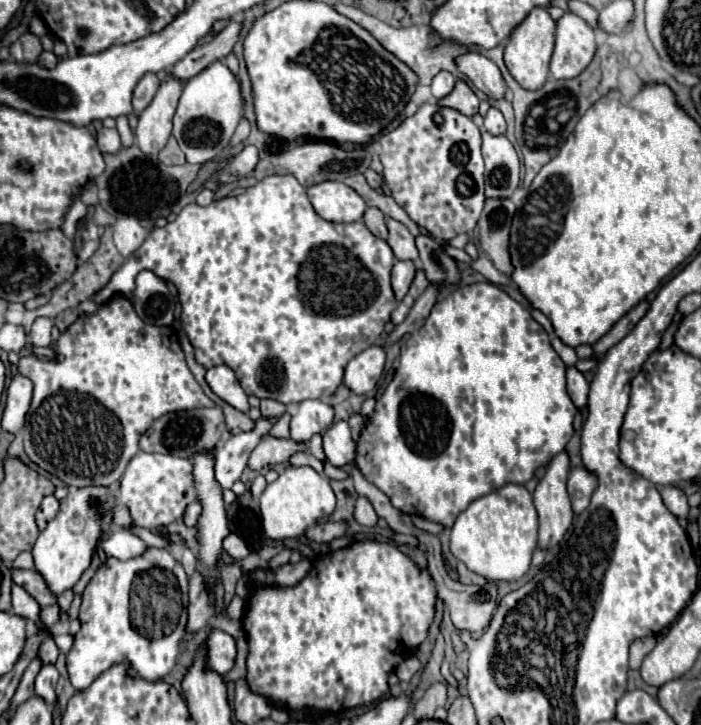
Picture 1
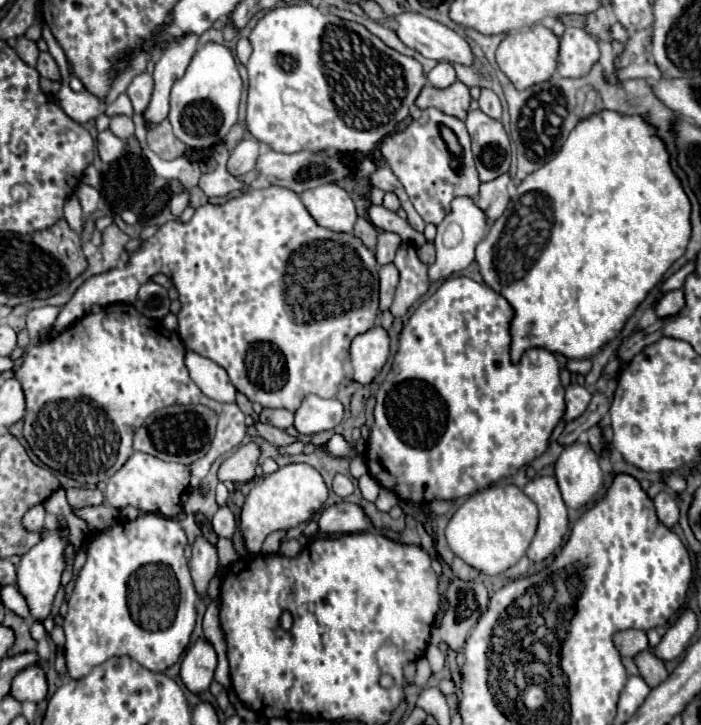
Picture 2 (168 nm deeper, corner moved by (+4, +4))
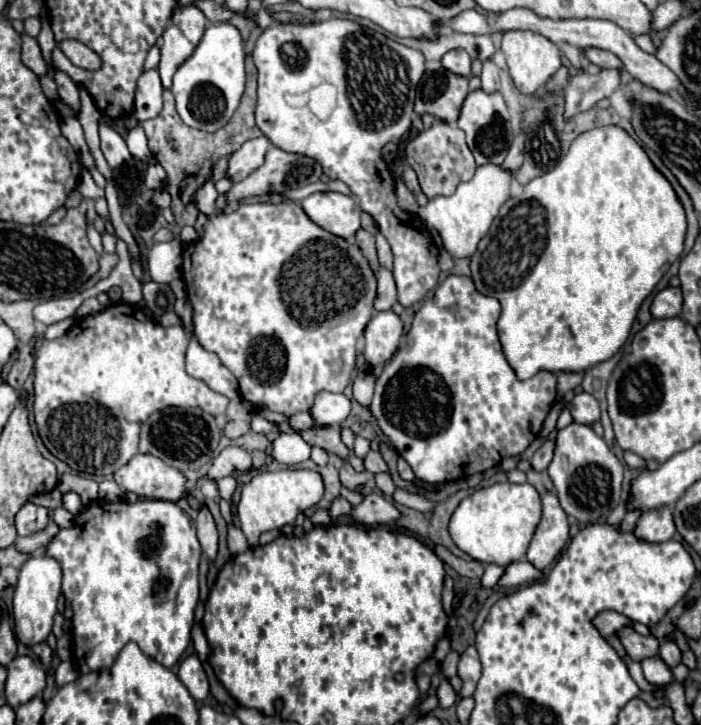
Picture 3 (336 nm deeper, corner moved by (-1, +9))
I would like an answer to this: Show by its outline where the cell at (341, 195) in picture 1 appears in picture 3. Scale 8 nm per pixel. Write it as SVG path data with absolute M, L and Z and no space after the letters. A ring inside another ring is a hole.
M319 191L303 199L301 207L311 221L343 239L353 237L361 227L361 207L349 195L335 191Z

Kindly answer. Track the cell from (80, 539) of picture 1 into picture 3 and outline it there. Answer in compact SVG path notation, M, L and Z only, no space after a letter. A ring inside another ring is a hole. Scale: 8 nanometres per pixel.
M31 555L21 571L19 571L19 583L15 587L15 597L13 597L13 617L15 617L15 629L17 629L17 639L23 645L35 645L39 641L45 641L51 627L53 627L53 617L57 613L57 601L61 593L61 563L49 555Z

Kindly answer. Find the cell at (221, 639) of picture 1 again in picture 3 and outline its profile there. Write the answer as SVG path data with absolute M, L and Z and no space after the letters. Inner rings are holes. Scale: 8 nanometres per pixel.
M197 655L185 657L177 675L179 675L179 679L183 681L183 685L189 689L189 693L197 701L203 701L209 695L209 681L207 681L205 669L203 669L203 665L201 665L201 661L199 661Z

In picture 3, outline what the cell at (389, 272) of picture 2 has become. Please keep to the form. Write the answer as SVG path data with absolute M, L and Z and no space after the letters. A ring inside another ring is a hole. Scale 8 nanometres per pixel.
M381 267L381 273L377 273L375 311L389 311L395 303L397 303L397 285L393 281L393 273Z

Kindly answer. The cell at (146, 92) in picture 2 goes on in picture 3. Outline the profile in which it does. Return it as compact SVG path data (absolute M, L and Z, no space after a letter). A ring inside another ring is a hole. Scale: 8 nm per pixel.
M157 69L143 71L141 77L139 77L139 81L137 81L133 115L135 115L139 121L157 117L159 111L161 111L161 105L163 105L161 93L163 93L163 87L161 87L161 79L159 79Z

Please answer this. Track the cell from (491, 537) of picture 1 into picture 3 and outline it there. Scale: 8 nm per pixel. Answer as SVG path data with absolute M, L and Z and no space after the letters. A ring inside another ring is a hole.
M495 483L465 497L451 515L449 533L453 543L469 557L481 563L495 563L501 567L511 565L525 557L535 527L541 519L541 499L533 485L523 483Z

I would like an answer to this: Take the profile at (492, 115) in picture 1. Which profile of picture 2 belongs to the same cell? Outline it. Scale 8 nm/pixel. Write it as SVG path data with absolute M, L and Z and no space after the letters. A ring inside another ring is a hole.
M482 88L482 94L480 94L480 98L478 98L478 104L480 104L480 110L484 110L488 116L492 116L492 118L500 118L500 114L502 114L502 106L500 106L498 96L496 96L492 90Z

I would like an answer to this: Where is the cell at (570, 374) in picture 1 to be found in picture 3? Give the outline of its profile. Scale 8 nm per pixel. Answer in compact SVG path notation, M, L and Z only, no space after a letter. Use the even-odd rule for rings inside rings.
M587 391L577 393L569 405L571 405L571 415L577 423L591 425L593 421L599 421L599 403L591 393Z

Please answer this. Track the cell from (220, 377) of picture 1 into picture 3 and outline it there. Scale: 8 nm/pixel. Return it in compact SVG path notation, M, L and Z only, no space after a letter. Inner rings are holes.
M191 339L187 349L187 373L195 379L205 381L213 391L229 399L239 397L239 383L233 373L219 361L215 353L205 351L197 339Z

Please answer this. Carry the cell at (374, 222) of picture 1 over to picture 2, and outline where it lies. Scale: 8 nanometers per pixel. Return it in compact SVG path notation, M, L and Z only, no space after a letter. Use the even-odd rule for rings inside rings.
M358 218L352 234L358 236L366 248L374 250L374 246L376 246L376 230L374 230L374 226L366 218Z

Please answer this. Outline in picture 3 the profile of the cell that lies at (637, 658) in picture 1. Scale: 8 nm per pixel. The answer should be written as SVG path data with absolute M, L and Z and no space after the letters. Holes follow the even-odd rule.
M615 611L599 613L593 623L595 623L595 627L599 629L599 633L603 637L617 637L621 629L631 627L631 619L625 617L625 615L621 615L621 613L615 613Z

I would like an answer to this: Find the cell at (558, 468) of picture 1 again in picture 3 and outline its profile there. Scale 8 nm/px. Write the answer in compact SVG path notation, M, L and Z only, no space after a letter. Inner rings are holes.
M545 491L541 495L541 503L543 517L531 539L527 561L537 569L547 569L569 541L569 519L561 509L555 491Z

